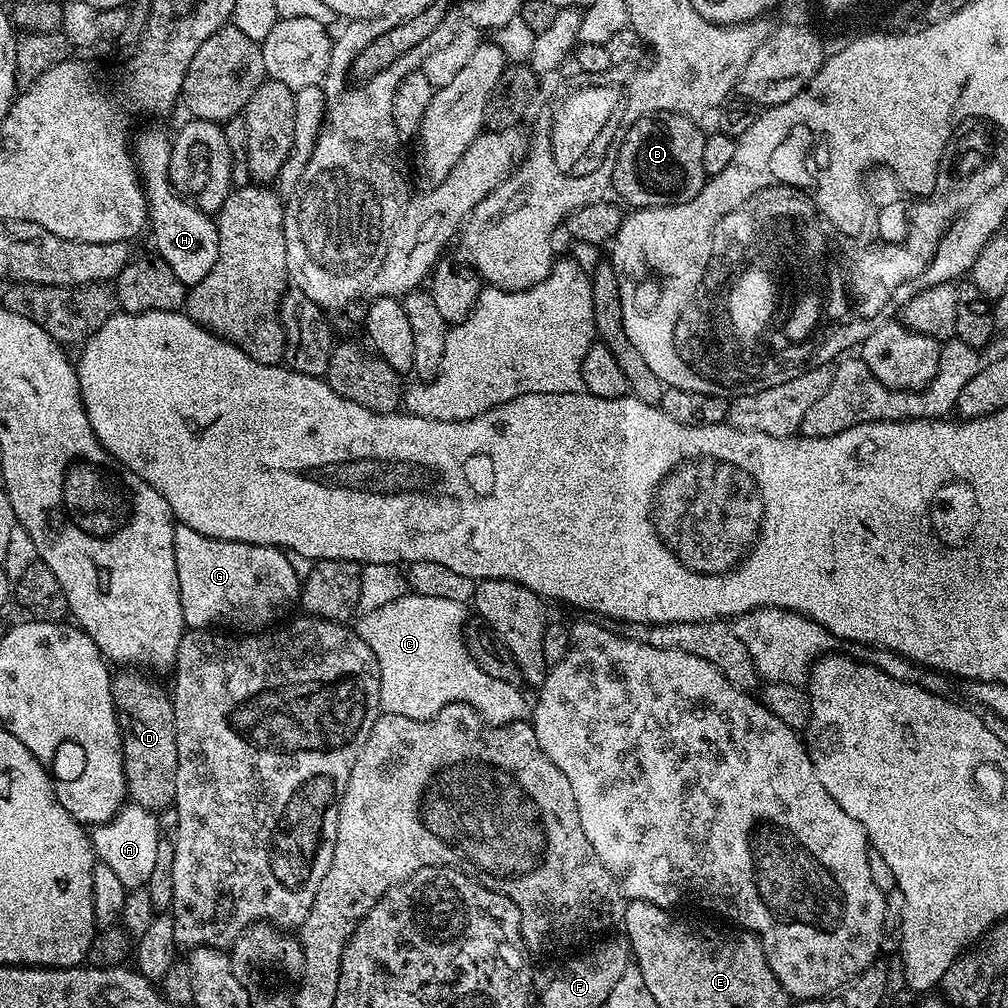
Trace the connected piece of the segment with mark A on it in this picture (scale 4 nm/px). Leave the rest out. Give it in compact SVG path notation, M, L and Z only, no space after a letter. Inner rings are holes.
M131 802L125 803L114 819L91 829L90 839L99 863L110 866L124 888L131 890L148 885L150 874L154 874L154 864L158 862L158 842L162 839L162 824L157 813Z

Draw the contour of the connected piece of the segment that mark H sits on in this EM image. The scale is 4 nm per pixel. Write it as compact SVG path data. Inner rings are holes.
M148 128L137 136L135 133L134 159L148 197L148 219L153 227L155 251L164 259L166 266L178 274L178 282L191 286L202 282L202 278L214 270L214 262L218 262L218 230L215 219L209 213L195 208L173 188L170 182L171 153L172 136L162 129Z

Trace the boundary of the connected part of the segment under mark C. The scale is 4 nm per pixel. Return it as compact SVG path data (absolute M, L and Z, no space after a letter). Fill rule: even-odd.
M359 624L356 632L374 650L378 658L380 671L380 706L384 712L402 714L402 718L430 720L445 711L449 706L456 706L459 700L471 706L481 720L488 724L512 724L524 720L530 712L530 700L519 691L517 685L494 678L481 670L472 659L466 640L456 640L456 627L460 624Z

